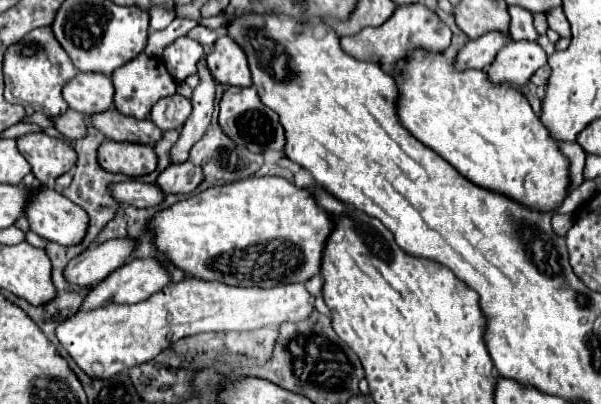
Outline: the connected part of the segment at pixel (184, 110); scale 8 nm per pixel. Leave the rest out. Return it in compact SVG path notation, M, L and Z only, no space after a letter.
M179 94L159 100L151 110L151 120L163 130L179 130L191 114L191 102Z

